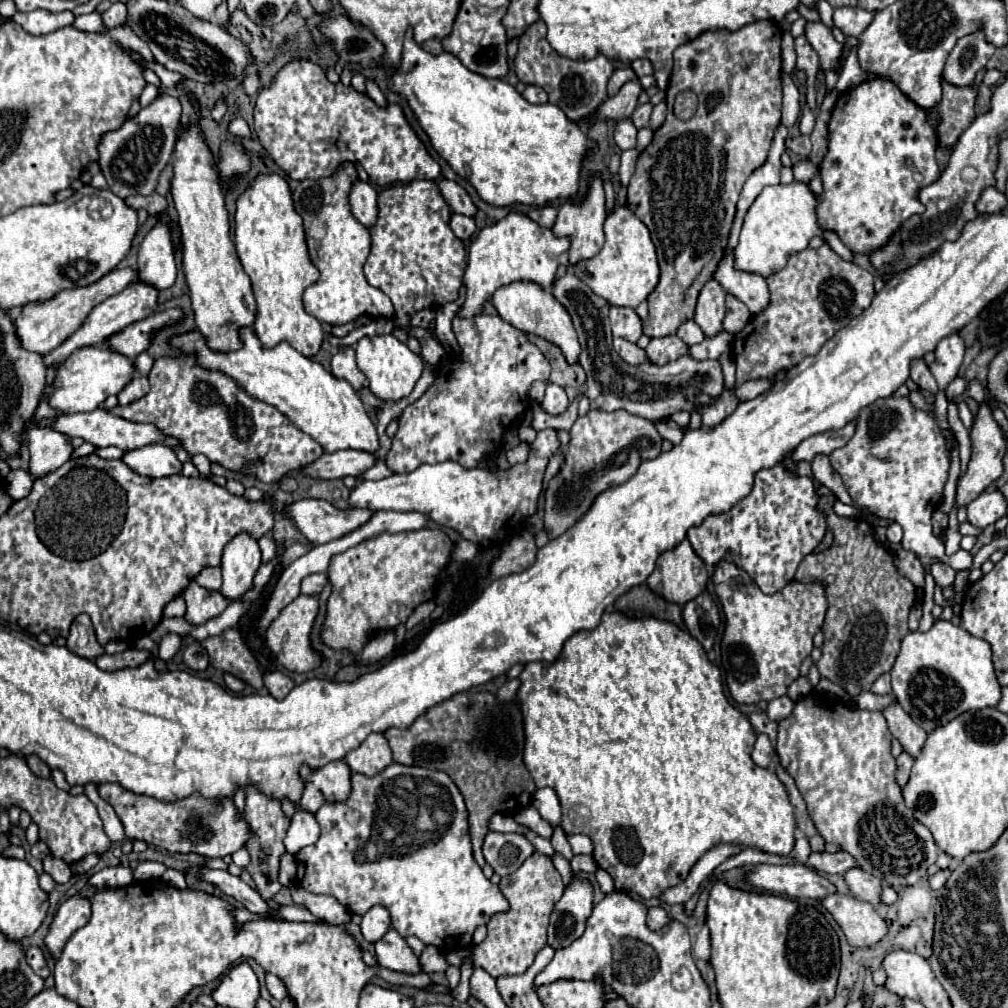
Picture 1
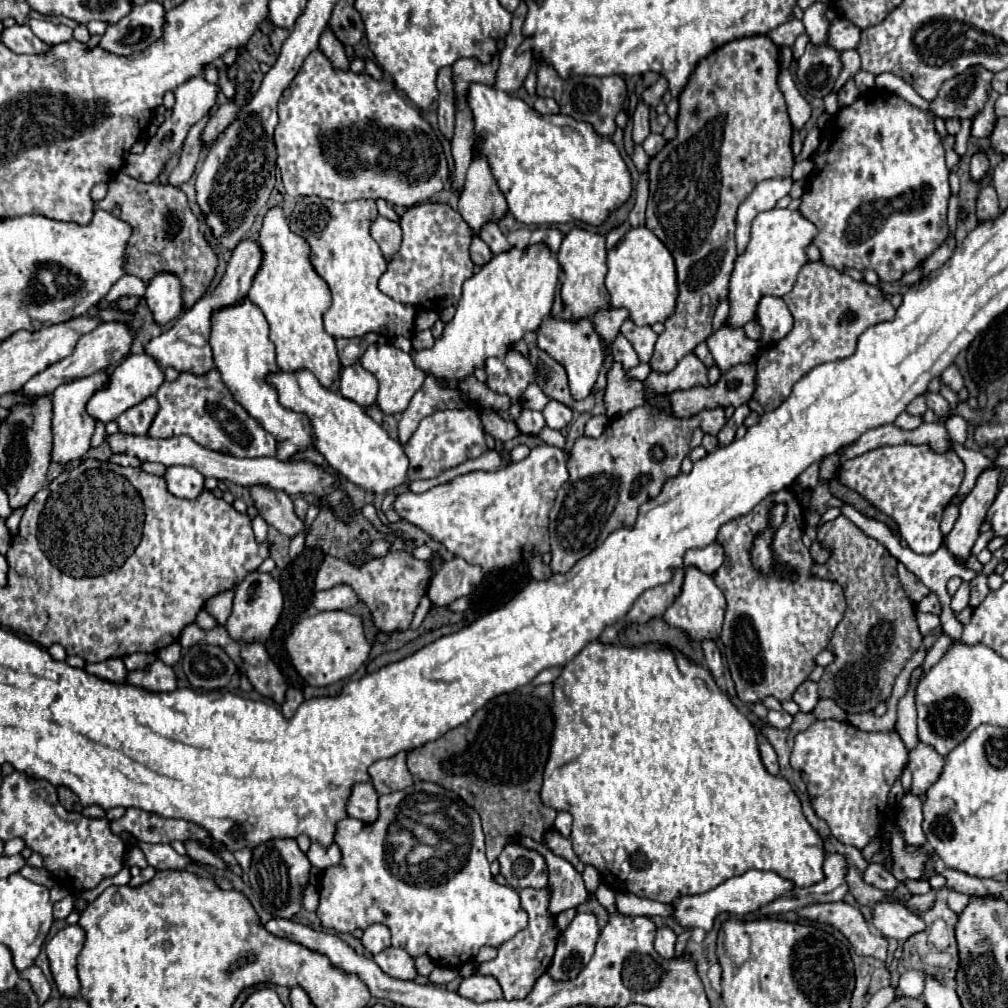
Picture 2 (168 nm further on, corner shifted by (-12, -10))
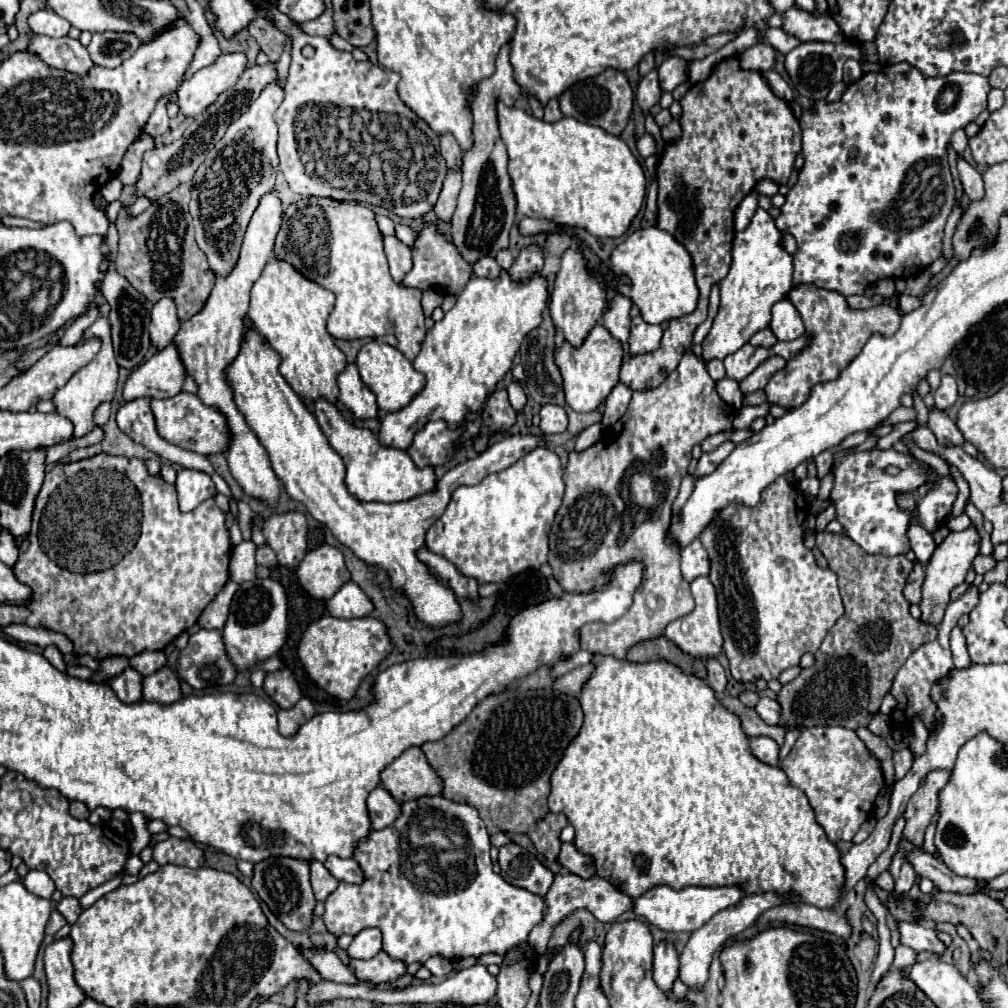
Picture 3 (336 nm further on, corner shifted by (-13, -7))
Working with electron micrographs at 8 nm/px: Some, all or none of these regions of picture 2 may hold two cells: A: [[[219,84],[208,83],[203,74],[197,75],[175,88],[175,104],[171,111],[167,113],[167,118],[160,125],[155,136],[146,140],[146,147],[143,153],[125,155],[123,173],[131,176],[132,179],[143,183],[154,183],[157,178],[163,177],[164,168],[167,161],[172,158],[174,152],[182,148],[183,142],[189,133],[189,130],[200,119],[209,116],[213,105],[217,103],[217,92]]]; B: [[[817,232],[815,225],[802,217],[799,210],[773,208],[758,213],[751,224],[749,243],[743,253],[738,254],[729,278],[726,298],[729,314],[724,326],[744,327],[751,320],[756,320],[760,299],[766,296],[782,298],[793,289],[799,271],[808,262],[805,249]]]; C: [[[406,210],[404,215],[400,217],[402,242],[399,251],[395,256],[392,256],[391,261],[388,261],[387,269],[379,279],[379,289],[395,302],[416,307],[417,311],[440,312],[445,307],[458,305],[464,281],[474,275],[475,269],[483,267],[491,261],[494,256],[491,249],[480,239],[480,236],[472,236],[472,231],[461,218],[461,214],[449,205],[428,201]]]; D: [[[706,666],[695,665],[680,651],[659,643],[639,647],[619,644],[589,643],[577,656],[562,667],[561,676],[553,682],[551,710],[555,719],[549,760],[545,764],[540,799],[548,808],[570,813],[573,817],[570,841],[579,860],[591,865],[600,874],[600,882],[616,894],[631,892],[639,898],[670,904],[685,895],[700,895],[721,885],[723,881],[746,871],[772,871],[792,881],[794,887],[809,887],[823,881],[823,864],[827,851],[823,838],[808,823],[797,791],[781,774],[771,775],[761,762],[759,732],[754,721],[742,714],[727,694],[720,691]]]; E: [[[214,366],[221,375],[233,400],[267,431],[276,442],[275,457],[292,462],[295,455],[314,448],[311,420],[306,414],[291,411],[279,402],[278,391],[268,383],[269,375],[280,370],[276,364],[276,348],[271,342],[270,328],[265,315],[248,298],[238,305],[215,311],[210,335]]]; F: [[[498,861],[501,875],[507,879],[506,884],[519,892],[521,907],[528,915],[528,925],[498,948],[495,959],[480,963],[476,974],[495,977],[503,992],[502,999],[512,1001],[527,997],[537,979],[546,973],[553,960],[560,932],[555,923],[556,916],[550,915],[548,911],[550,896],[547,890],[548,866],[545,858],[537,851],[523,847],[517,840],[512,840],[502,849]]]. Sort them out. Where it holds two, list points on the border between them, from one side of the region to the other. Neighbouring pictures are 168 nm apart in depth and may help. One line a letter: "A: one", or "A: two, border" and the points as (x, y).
A: one
B: one
C: two, border (472, 236), (469, 246), (469, 257), (475, 268)
D: one
E: one
F: two, border (546, 888), (525, 887), (519, 892)

